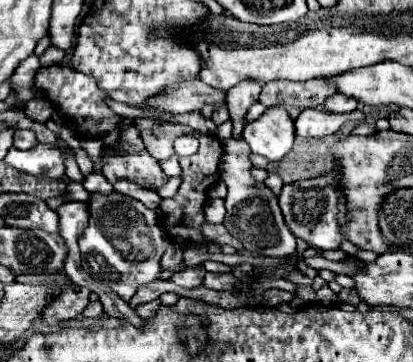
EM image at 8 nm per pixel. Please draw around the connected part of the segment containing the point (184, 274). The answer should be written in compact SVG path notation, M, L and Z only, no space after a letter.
M197 267L197 269L185 269L185 271L179 271L171 277L173 283L177 283L179 287L199 287L203 283L203 277L205 277L205 269L203 267Z

